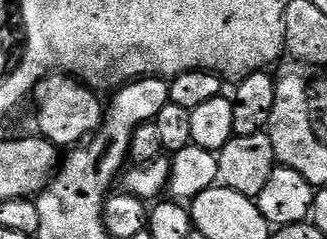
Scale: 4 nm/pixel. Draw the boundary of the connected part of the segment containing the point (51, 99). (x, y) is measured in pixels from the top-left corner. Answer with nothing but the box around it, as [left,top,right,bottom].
[32,74,104,150]

